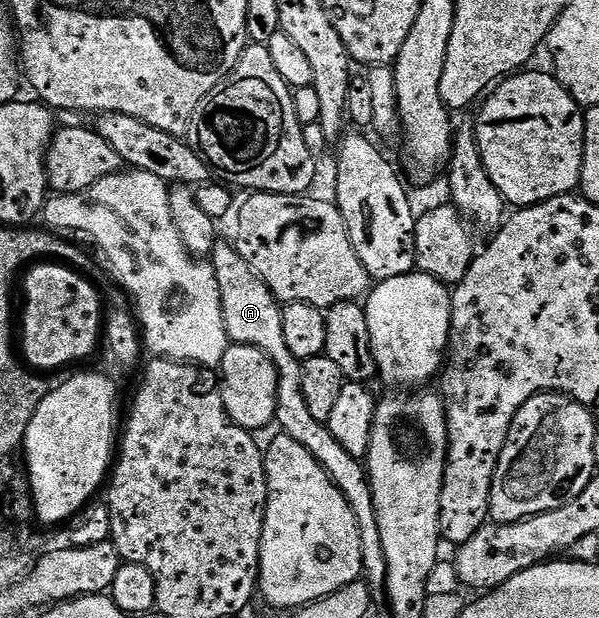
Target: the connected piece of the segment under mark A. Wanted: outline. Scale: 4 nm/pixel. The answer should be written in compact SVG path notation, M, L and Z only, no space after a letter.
M218 241L211 255L211 265L215 272L215 280L219 280L219 300L223 304L223 324L227 328L230 343L239 346L259 348L277 369L277 417L276 425L280 433L291 436L291 440L299 440L315 460L331 476L331 480L343 492L347 504L351 504L351 512L355 512L355 524L359 524L359 540L361 541L361 569L363 581L373 592L384 591L387 580L387 556L383 556L383 540L379 536L379 520L375 512L375 500L371 492L371 484L366 467L356 458L352 458L335 436L331 436L326 423L315 420L307 409L307 400L303 400L302 359L291 356L291 348L287 348L287 340L283 340L282 303L267 288L267 284L243 260L232 241Z

